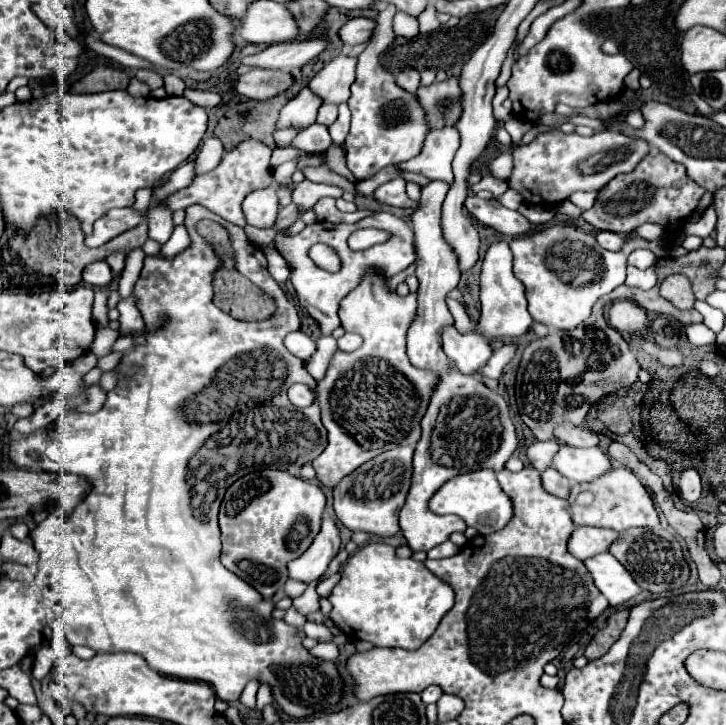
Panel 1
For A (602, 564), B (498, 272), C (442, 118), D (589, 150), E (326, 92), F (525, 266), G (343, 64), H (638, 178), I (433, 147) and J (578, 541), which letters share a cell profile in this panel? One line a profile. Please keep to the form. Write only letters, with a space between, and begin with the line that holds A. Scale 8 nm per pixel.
A
B
C
D
E G
F
H
I
J

